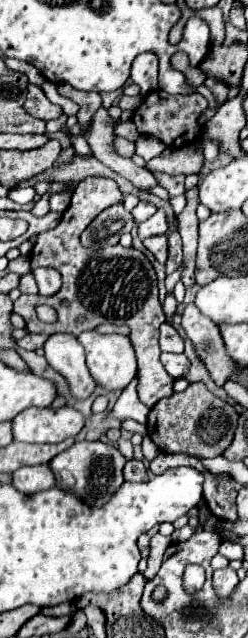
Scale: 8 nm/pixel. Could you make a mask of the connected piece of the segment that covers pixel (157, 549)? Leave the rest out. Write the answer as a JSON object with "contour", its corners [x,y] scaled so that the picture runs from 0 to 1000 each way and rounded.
{"contour":[[[641,834],[609,843],[609,865],[601,865],[601,878],[593,878],[593,893],[577,897],[577,903],[593,909],[609,909],[641,897],[641,887],[649,887],[649,878],[657,878],[673,856],[681,856],[681,843],[649,840]]]}

